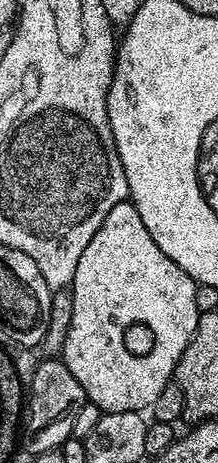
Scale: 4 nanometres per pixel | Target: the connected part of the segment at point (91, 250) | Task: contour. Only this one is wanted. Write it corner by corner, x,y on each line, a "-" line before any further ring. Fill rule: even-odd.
124,201
109,209
105,221
101,221
101,229
93,233
93,241
85,245
85,253
81,253
81,261
77,261
77,273
73,273
69,288
73,297
73,321
69,321
69,337
65,337
61,356
69,373
73,373
81,389
85,389
87,402
97,405
103,413
143,413
146,407
147,410
154,408
161,389
174,380
181,353
185,353
197,329
201,313
197,309
196,286
185,269
157,249
157,241
149,237
149,229
145,229
145,221
141,221
141,213
137,213
133,204
-
134,323
143,323
153,332
153,349
149,349
149,353
134,355
125,349
125,329

